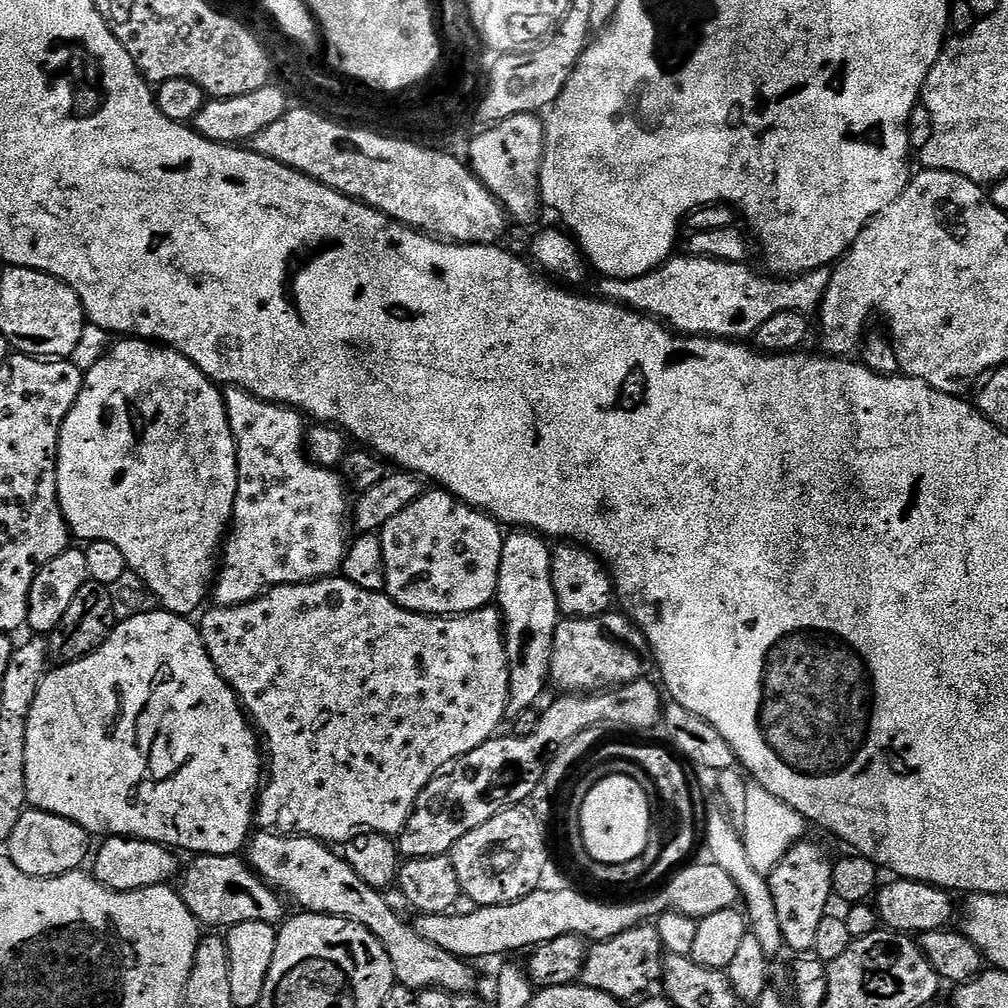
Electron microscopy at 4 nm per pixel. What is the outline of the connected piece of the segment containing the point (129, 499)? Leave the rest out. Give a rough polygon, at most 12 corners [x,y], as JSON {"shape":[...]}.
{"shape":[[113,343],[60,509],[161,607],[38,686],[29,805],[243,853],[262,744],[184,617],[240,471],[223,391]]}

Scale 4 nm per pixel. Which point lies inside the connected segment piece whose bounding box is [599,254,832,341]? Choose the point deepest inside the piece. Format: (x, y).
(693, 295)

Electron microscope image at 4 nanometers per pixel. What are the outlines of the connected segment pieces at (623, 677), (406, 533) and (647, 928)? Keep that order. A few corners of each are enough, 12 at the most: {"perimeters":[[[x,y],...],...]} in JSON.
{"perimeters":[[[623,611],[561,619],[553,685],[591,694],[649,675]],[[426,490],[378,535],[386,594],[424,616],[495,601],[505,533]],[[645,922],[593,943],[579,983],[627,1002],[660,980]]]}

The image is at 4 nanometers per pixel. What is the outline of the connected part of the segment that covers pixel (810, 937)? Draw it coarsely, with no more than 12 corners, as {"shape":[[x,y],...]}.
{"shape":[[805,838],[767,873],[785,949],[812,952],[833,899],[823,846]]}

